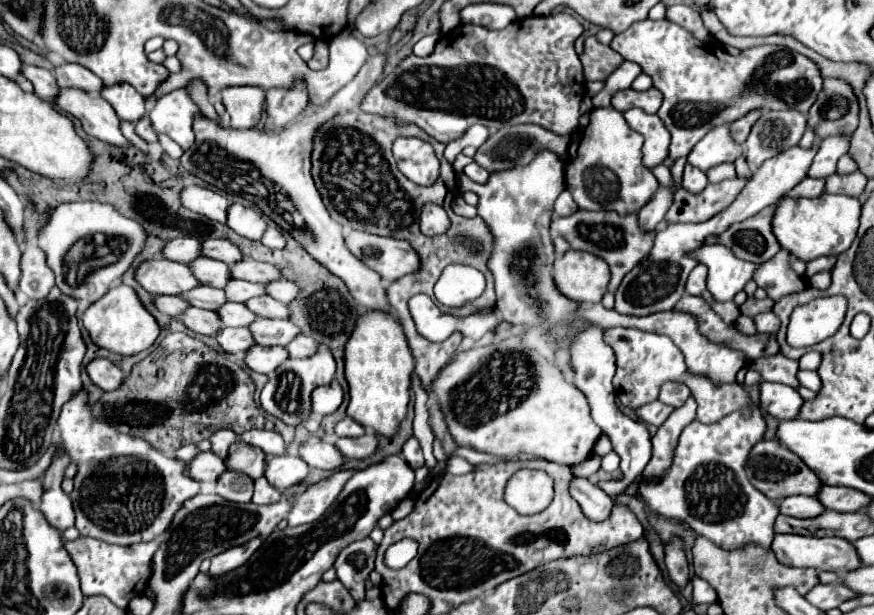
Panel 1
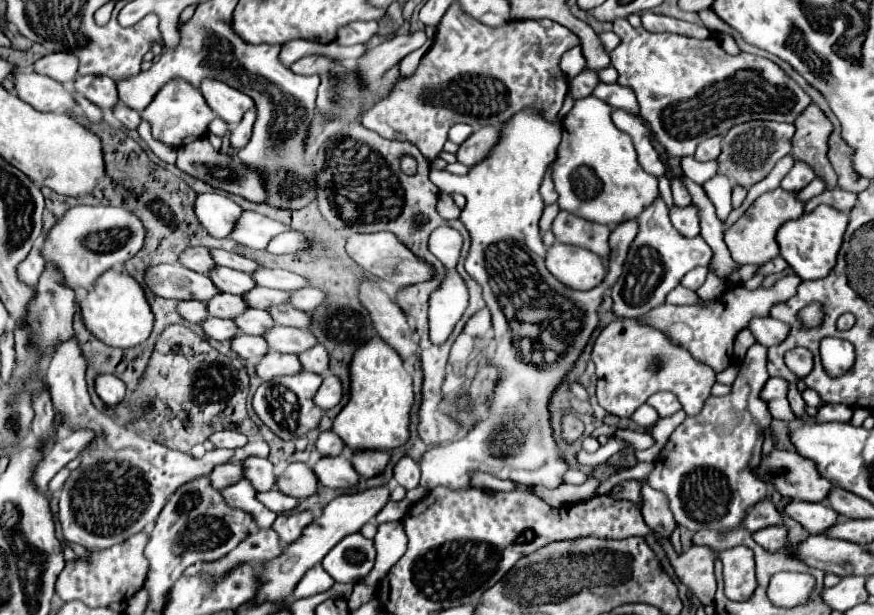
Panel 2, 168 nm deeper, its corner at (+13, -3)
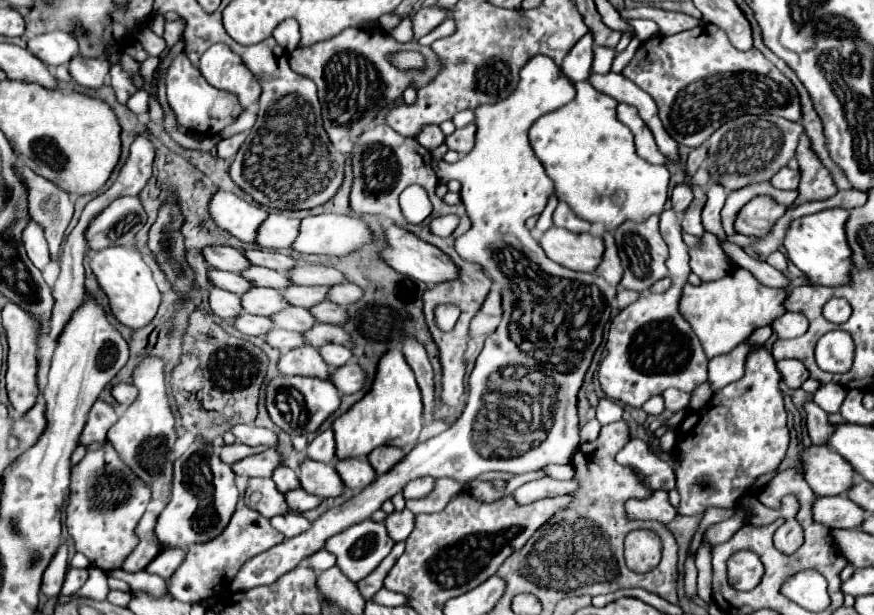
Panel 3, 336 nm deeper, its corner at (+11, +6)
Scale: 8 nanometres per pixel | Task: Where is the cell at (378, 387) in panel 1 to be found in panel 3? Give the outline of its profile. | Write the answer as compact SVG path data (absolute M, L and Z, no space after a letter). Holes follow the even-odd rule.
M399 350L387 352L381 358L381 366L377 366L377 376L367 396L363 396L357 404L351 406L349 412L345 412L333 422L335 458L337 460L365 458L369 452L373 452L377 446L383 444L397 448L403 448L405 444L417 444L423 426L421 414L423 414L423 402L413 370L409 368Z

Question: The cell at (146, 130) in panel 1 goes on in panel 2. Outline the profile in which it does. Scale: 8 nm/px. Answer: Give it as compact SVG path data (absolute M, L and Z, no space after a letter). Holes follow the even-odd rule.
M121 103L113 109L113 115L115 115L115 119L117 119L125 129L129 129L129 131L137 129L137 125L141 123L139 113L133 111L133 109L129 109L127 105L121 105Z

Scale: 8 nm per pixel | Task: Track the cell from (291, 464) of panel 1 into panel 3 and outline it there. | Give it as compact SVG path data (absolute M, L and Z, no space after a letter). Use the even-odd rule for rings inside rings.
M307 458L299 468L299 476L303 490L321 498L337 498L345 490L345 484L333 464L321 464Z

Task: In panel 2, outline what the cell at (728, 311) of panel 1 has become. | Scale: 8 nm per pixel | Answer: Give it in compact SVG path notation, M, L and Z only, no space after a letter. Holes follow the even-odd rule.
M679 285L667 295L667 303L671 303L671 305L699 305L701 297L695 291L689 291L683 285Z

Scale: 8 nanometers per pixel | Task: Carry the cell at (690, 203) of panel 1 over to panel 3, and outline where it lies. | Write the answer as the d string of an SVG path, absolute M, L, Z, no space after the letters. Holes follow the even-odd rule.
M673 210L661 214L659 232L669 246L669 278L671 286L663 294L643 294L635 304L621 310L609 326L607 356L599 366L599 382L603 392L623 404L641 408L651 396L661 394L667 388L693 392L707 380L707 356L699 338L679 312L679 300L683 286L691 274L689 248L681 238L679 216Z

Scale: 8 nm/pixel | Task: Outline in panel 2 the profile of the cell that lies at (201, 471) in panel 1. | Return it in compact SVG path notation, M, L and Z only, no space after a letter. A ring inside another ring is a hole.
M225 463L225 465L217 465L211 471L211 487L213 489L223 489L235 481L239 481L243 477L241 473L241 465L239 463Z

